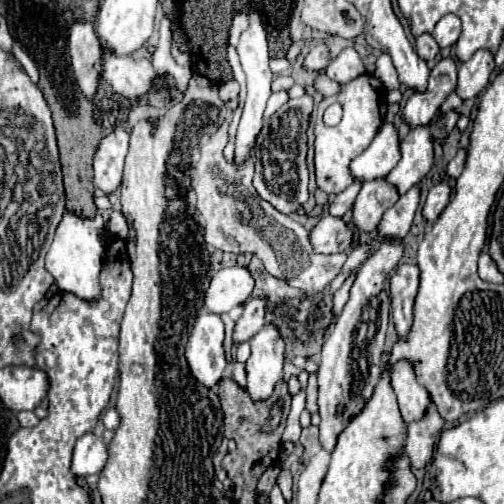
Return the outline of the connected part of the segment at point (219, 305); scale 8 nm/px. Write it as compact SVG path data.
M240 266L222 268L210 278L204 296L204 308L214 314L230 312L230 308L244 304L248 300L252 288L254 288L254 280L250 278L250 272L246 268Z

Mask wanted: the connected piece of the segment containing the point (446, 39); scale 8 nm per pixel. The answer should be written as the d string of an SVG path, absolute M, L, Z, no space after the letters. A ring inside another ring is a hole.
M446 14L444 18L438 20L434 32L432 32L434 40L438 42L440 48L452 48L460 36L460 22L458 16L454 14Z

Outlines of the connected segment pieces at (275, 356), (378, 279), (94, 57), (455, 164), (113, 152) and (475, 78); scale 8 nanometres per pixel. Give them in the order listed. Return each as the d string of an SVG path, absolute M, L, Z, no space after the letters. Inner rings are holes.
M264 326L252 340L252 354L246 362L246 390L254 402L268 400L276 382L282 380L284 342L276 326Z
M402 242L382 244L356 272L350 288L350 298L338 316L330 336L326 338L320 354L318 368L318 406L320 418L318 440L326 452L332 452L340 432L358 416L366 402L372 398L374 388L380 380L380 356L384 352L384 334L388 328L390 296L386 294L384 282L388 274L398 266L402 258Z
M92 22L74 24L72 34L74 36L70 36L68 50L72 58L74 76L84 96L92 98L102 72L102 44L98 42Z
M460 148L458 152L456 152L456 156L450 160L450 164L448 164L448 176L452 176L452 178L458 178L460 174L462 174L462 170L464 170L464 164L466 164L466 148Z
M126 118L100 140L94 154L94 186L104 194L116 192L122 180L124 158L128 152L128 132L124 124Z
M478 50L474 58L458 66L458 82L454 92L462 100L476 98L486 88L492 70L494 70L494 56L486 54L486 50Z

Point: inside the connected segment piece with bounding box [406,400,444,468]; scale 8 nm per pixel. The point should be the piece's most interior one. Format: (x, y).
(422, 436)

